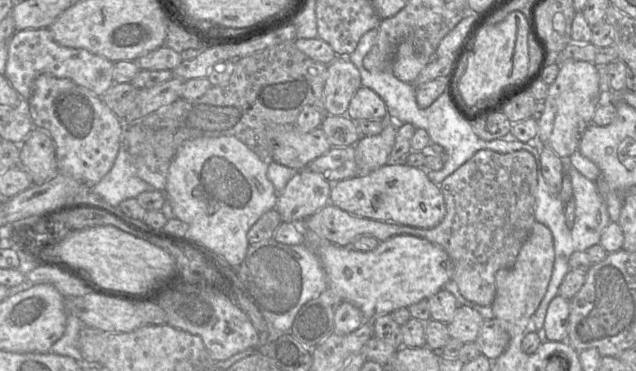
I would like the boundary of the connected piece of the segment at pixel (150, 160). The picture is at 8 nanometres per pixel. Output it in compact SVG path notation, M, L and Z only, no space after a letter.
M294 41L267 48L234 60L234 71L226 84L211 86L207 92L195 100L178 98L169 105L162 106L135 122L124 122L122 146L131 156L137 175L157 191L165 192L167 174L177 148L186 140L201 137L235 136L265 162L273 161L277 137L295 126L301 110L305 106L317 108L327 114L324 104L324 85L328 65L317 62L301 52Z

